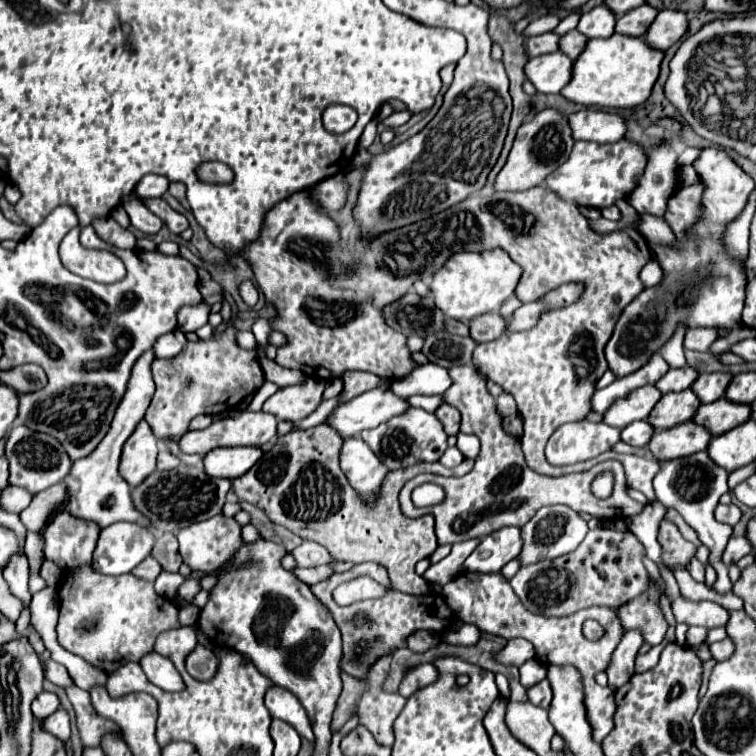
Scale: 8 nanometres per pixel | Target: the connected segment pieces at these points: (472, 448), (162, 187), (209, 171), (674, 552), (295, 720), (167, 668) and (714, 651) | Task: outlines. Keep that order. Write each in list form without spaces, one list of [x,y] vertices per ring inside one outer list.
[[[458,434],[458,444],[460,452],[466,456],[466,458],[476,458],[478,452],[480,452],[480,440],[476,436],[470,436],[470,434]]]
[[[144,176],[138,184],[136,184],[136,194],[142,196],[142,198],[160,198],[166,190],[168,190],[168,184],[170,180],[164,178],[164,176]]]
[[[204,162],[196,168],[196,176],[202,182],[210,182],[210,184],[226,184],[232,182],[234,172],[226,164],[222,162]]]
[[[662,520],[660,522],[660,530],[658,530],[658,542],[662,546],[662,562],[664,566],[686,566],[694,554],[696,554],[696,546],[692,542],[688,542],[678,526],[670,520]]]
[[[274,686],[270,692],[266,692],[266,708],[274,718],[280,718],[288,724],[292,724],[300,736],[308,738],[308,742],[314,742],[314,732],[310,726],[310,720],[306,716],[306,710],[298,702],[298,698],[288,692],[286,688]]]
[[[148,652],[146,656],[142,656],[140,666],[148,680],[158,688],[164,688],[166,692],[178,692],[184,688],[184,682],[174,664],[168,658],[160,656],[158,652]]]
[[[728,638],[720,640],[718,646],[710,646],[710,654],[714,660],[726,660],[732,652],[734,652],[734,644]]]

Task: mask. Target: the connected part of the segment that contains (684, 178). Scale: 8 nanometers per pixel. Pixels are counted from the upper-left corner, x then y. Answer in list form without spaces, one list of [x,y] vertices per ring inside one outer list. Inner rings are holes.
[[[692,165],[680,167],[680,188],[692,185],[698,181],[698,175]]]

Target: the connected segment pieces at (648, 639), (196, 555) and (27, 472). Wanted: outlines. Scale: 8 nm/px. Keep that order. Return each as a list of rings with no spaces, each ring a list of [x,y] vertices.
[[[652,576],[648,578],[648,588],[640,596],[616,608],[616,616],[626,632],[640,630],[644,642],[650,646],[660,644],[666,636],[668,622],[660,608],[660,588]]]
[[[222,514],[208,518],[198,524],[190,524],[188,528],[182,528],[178,532],[178,544],[180,544],[180,556],[182,562],[190,566],[192,572],[212,572],[224,562],[228,562],[228,556],[234,556],[234,552],[242,544],[240,536],[240,524],[234,518],[226,518]]]
[[[16,426],[12,428],[8,442],[6,442],[6,458],[10,462],[10,484],[26,488],[30,494],[38,494],[54,484],[64,482],[72,468],[72,460],[66,454],[64,446],[48,434],[42,432],[32,432],[26,426]]]

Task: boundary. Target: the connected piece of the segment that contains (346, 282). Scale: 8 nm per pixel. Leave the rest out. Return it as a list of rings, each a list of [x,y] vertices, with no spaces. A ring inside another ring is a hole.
[[[536,186],[524,192],[494,192],[486,196],[472,196],[432,218],[414,222],[406,228],[398,228],[394,232],[382,234],[374,238],[364,252],[364,262],[360,264],[354,252],[354,246],[346,252],[340,248],[340,236],[336,230],[334,220],[322,216],[314,202],[310,202],[308,192],[298,192],[264,214],[260,236],[242,248],[238,256],[242,256],[254,272],[254,278],[262,292],[266,294],[266,302],[274,304],[278,310],[278,318],[272,320],[272,328],[284,332],[288,336],[288,344],[278,348],[276,362],[286,368],[302,370],[306,376],[314,378],[340,378],[344,370],[366,370],[378,376],[386,376],[390,380],[402,378],[416,368],[410,360],[410,352],[406,348],[406,338],[392,328],[382,324],[382,304],[390,304],[404,296],[414,280],[420,280],[422,274],[428,272],[428,278],[454,254],[454,252],[482,252],[500,248],[510,254],[510,258],[522,268],[520,282],[516,286],[516,298],[526,302],[536,302],[554,288],[570,280],[582,280],[588,284],[588,294],[582,296],[576,304],[552,308],[540,316],[540,322],[530,332],[504,332],[498,340],[478,344],[474,348],[474,366],[478,372],[500,384],[508,394],[514,396],[518,404],[518,412],[524,418],[524,436],[520,438],[522,450],[526,456],[526,464],[544,476],[562,476],[570,472],[584,472],[596,466],[602,460],[588,460],[576,462],[570,466],[552,466],[544,456],[544,446],[550,434],[574,420],[586,418],[590,412],[590,396],[594,394],[596,380],[608,370],[608,362],[604,358],[604,346],[612,336],[614,324],[622,310],[644,290],[638,274],[642,266],[646,266],[652,258],[650,246],[640,232],[632,228],[614,230],[608,234],[598,234],[590,228],[588,220],[578,212],[578,208],[552,190],[544,186]],[[494,210],[508,210],[508,226],[506,222],[494,214]]]

